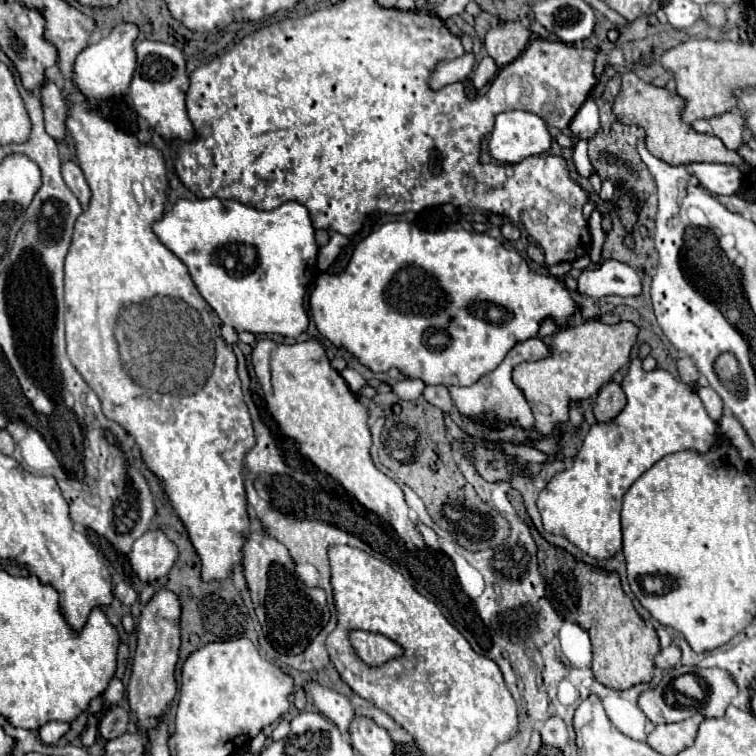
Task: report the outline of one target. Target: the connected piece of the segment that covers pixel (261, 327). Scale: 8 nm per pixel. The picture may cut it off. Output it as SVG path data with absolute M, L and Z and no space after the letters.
M181 198L181 200L177 200L173 204L173 208L169 212L165 212L159 220L153 222L153 232L189 268L189 274L191 274L197 290L207 300L207 304L217 312L217 316L221 318L223 324L233 326L237 332L247 330L247 332L253 332L253 334L281 334L281 336L289 336L289 338L297 338L301 332L307 330L309 314L305 310L305 294L307 294L307 284L317 274L317 252L319 252L319 246L315 244L315 228L313 228L309 210L303 204L299 204L299 202L285 202L285 204L281 204L275 210L259 210L255 206L247 206L247 204L241 204L237 200L235 200L235 206L225 206L225 202L219 200L219 198L201 198L201 200Z

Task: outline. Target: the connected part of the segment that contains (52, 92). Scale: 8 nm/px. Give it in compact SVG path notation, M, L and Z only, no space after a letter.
M45 80L41 88L41 102L45 110L45 130L49 136L53 136L57 142L65 138L65 118L67 118L67 106L63 100L61 90L53 80Z

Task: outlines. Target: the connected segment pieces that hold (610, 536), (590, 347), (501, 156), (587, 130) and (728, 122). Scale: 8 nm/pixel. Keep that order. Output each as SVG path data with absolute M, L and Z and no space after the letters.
M633 358L629 364L629 372L625 374L621 382L627 404L625 408L609 422L595 422L585 440L579 448L575 462L569 470L557 472L541 490L537 498L537 508L543 518L543 528L551 534L567 538L571 544L575 544L581 552L593 556L593 558L611 558L617 550L621 550L621 500L623 494L629 490L629 486L647 472L655 462L659 462L669 452L679 452L685 448L693 448L697 452L707 452L717 436L719 436L719 424L707 414L701 398L697 396L697 390L669 374L667 370L651 370L645 372L641 368L639 358Z
M587 320L573 328L563 328L551 336L551 356L537 362L523 362L513 370L513 382L525 392L533 414L535 430L551 434L559 422L567 422L569 398L585 400L607 384L613 374L629 362L631 350L637 344L639 328L633 322L605 324L599 320Z
M509 110L497 116L489 150L499 162L515 164L529 156L545 154L551 142L553 138L543 118L525 110Z
M589 96L585 100L585 104L581 106L581 110L575 114L575 118L571 120L569 130L573 134L577 134L579 138L593 138L593 134L597 132L599 126L599 114L597 114L597 104L595 100Z
M733 110L727 114L715 116L709 120L709 124L713 126L713 134L717 138L721 138L729 150L737 150L741 146L741 142L743 142L741 134L745 128L745 116L741 116L741 112Z

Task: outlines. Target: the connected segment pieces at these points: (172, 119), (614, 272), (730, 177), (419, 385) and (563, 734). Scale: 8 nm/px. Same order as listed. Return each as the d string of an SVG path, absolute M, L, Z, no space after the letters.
M143 40L135 48L137 52L137 68L129 86L129 96L139 116L143 116L151 128L167 140L183 140L191 142L197 138L197 132L187 116L185 108L185 92L189 88L189 74L185 66L185 54L181 48L165 42Z
M605 258L595 268L587 268L577 278L579 292L593 298L603 296L637 296L641 292L641 280L637 272L615 258Z
M695 162L691 168L697 178L705 178L705 188L711 194L735 194L741 186L739 170L731 164Z
M403 378L399 382L393 382L391 386L393 386L393 392L403 400L413 400L423 392L423 382L419 378Z
M549 718L541 726L541 740L543 744L565 744L567 742L567 728L561 718Z

